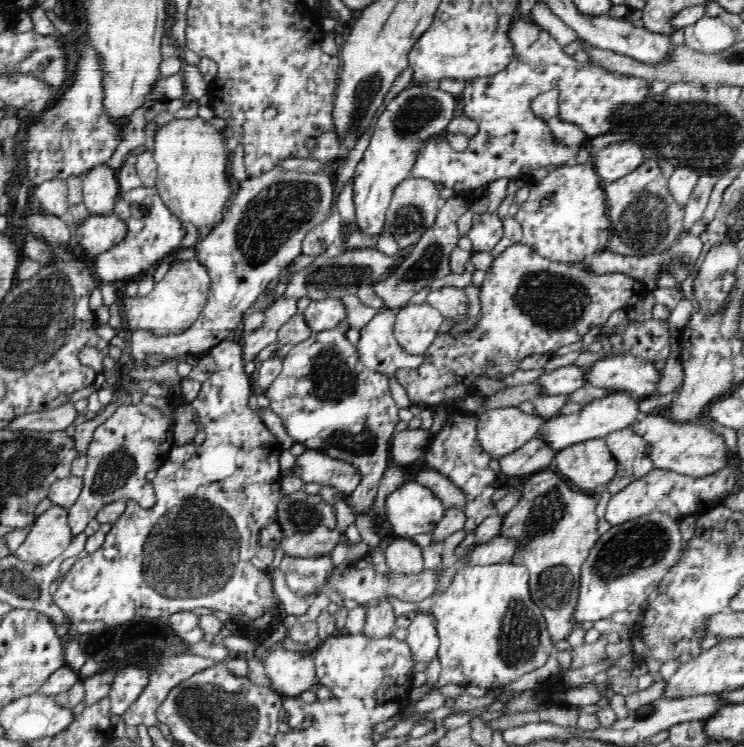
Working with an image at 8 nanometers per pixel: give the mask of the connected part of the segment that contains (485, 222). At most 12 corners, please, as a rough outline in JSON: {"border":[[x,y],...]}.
{"border":[[497,211],[474,214],[467,236],[490,252],[503,237]]}

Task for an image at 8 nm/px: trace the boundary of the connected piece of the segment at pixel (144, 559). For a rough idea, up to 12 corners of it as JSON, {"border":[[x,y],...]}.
{"border":[[240,339],[192,401],[206,439],[154,471],[53,601],[106,627],[283,620],[252,564],[284,448]]}

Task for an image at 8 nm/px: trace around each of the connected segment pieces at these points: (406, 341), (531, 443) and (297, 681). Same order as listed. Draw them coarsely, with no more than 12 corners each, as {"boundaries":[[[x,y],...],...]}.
{"boundaries":[[[427,302],[396,310],[395,340],[423,356],[443,320]],[[534,438],[499,458],[505,477],[552,467],[556,452]],[[280,648],[263,660],[271,687],[299,697],[316,683],[311,652]]]}

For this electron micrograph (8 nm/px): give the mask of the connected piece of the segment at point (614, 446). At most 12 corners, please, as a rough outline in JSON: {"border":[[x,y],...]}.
{"border":[[633,428],[604,439],[618,461],[605,487],[621,492],[654,470],[646,441]]}

